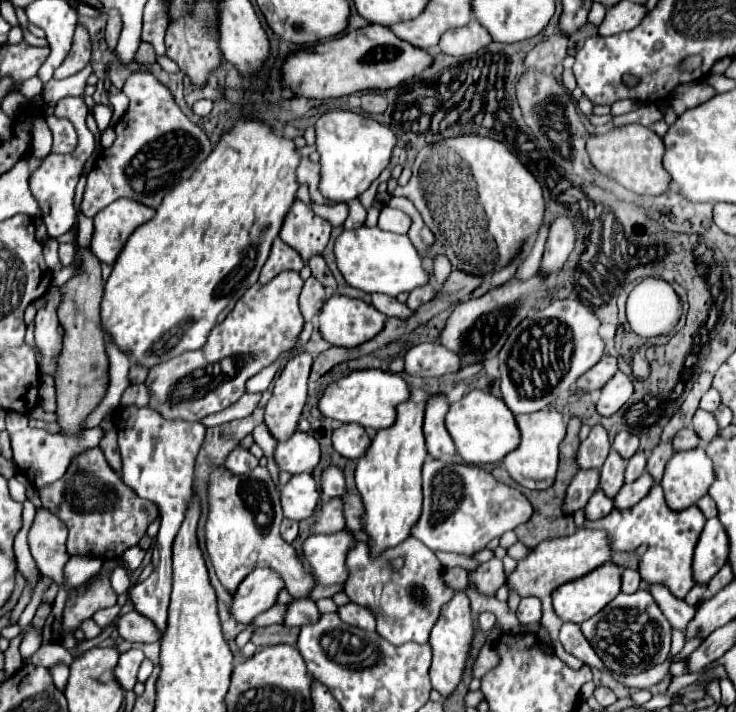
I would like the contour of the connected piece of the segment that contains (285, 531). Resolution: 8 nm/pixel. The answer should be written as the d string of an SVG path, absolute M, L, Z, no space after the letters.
M284 518L284 520L282 520L282 526L280 526L280 534L282 534L282 538L284 538L288 544L292 544L294 538L298 536L298 522Z

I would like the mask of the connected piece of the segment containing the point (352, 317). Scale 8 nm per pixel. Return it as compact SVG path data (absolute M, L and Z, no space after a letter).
M338 294L326 300L318 318L318 330L322 332L324 340L328 340L332 346L342 346L342 348L354 348L372 340L376 334L382 332L384 324L386 324L386 316L378 312L372 304L366 304L364 300L350 298L350 296L338 296Z

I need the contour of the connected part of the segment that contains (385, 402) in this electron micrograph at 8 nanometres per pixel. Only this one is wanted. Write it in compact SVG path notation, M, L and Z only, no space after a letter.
M356 370L346 378L330 384L320 398L320 412L338 422L356 422L366 430L378 432L390 428L396 422L396 408L398 404L410 398L410 388L400 374L390 374L382 370Z

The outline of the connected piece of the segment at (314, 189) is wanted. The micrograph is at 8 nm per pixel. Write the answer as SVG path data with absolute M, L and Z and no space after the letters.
M302 158L296 168L296 178L298 182L306 182L310 186L310 198L316 204L330 204L322 198L322 194L318 194L318 164L312 164L308 158Z

